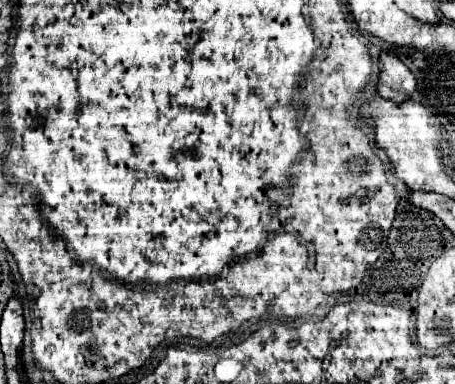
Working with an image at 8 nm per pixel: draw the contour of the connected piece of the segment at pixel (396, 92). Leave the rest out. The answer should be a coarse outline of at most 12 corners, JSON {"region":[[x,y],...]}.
{"region":[[393,53],[379,55],[377,93],[401,103],[415,91],[413,73]]}

